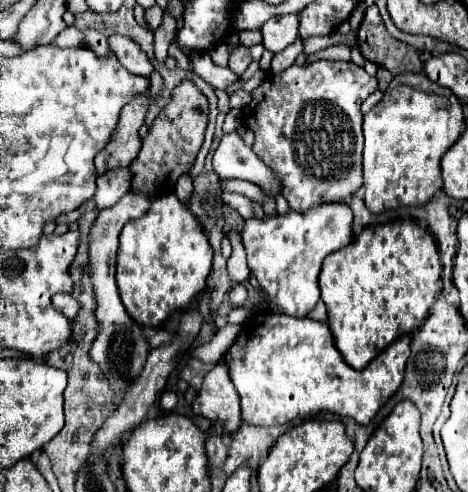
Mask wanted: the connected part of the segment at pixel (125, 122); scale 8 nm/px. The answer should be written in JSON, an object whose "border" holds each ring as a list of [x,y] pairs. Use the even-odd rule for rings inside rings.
{"border":[[[145,96],[143,100],[133,100],[131,104],[127,104],[121,112],[121,120],[119,126],[113,134],[113,140],[109,142],[109,146],[99,152],[95,156],[95,168],[97,168],[97,178],[101,174],[105,174],[107,170],[115,170],[115,168],[127,168],[133,164],[133,160],[137,158],[139,150],[141,150],[141,136],[139,136],[139,128],[145,120],[145,110],[147,110],[149,98]]]}

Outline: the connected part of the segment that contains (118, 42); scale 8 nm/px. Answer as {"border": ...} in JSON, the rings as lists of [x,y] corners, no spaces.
{"border":[[[113,32],[111,36],[107,36],[107,42],[109,42],[111,50],[115,52],[115,56],[119,58],[119,62],[129,72],[145,76],[145,78],[149,78],[153,74],[153,64],[149,60],[149,56],[141,50],[141,46],[133,38]]]}

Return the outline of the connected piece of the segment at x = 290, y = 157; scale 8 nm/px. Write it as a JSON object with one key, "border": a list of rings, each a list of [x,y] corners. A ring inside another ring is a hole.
{"border":[[[315,60],[305,66],[291,66],[281,74],[267,78],[251,92],[251,102],[243,110],[247,128],[255,134],[253,152],[273,170],[281,182],[281,192],[293,210],[307,210],[321,202],[347,200],[363,184],[361,154],[363,154],[363,114],[361,104],[377,90],[377,78],[369,76],[353,62]]]}

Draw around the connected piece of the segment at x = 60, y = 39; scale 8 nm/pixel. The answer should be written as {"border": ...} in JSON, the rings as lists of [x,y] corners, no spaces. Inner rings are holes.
{"border":[[[75,26],[65,28],[51,44],[59,46],[59,48],[65,48],[65,46],[81,46],[81,32]]]}

